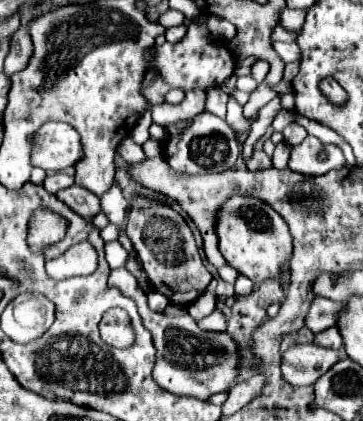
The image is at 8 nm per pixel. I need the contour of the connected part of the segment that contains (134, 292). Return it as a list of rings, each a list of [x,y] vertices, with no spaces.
[[[116,268],[110,272],[110,286],[120,288],[126,296],[136,300],[138,312],[146,328],[152,332],[152,340],[158,350],[154,380],[160,384],[160,388],[174,394],[188,394],[198,398],[210,398],[212,394],[230,388],[232,380],[238,376],[240,354],[238,354],[236,340],[228,332],[200,330],[190,314],[168,316],[168,314],[152,312],[146,304],[146,292],[138,286],[136,278],[130,272],[126,272],[126,268]]]

